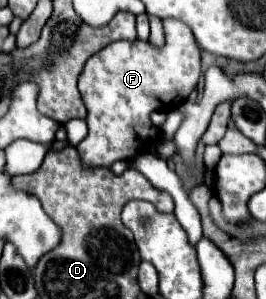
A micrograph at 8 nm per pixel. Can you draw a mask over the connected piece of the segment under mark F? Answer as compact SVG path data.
M163 19L163 31L165 31L165 45L161 49L151 47L147 41L115 41L95 53L87 63L79 77L79 93L87 107L87 125L89 133L87 137L77 145L81 163L85 167L107 167L115 161L131 161L139 149L147 149L147 143L157 139L159 129L151 125L149 115L153 111L173 111L177 109L187 95L195 89L199 75L201 75L201 57L199 47L195 43L195 37L191 29L179 21L179 19Z

